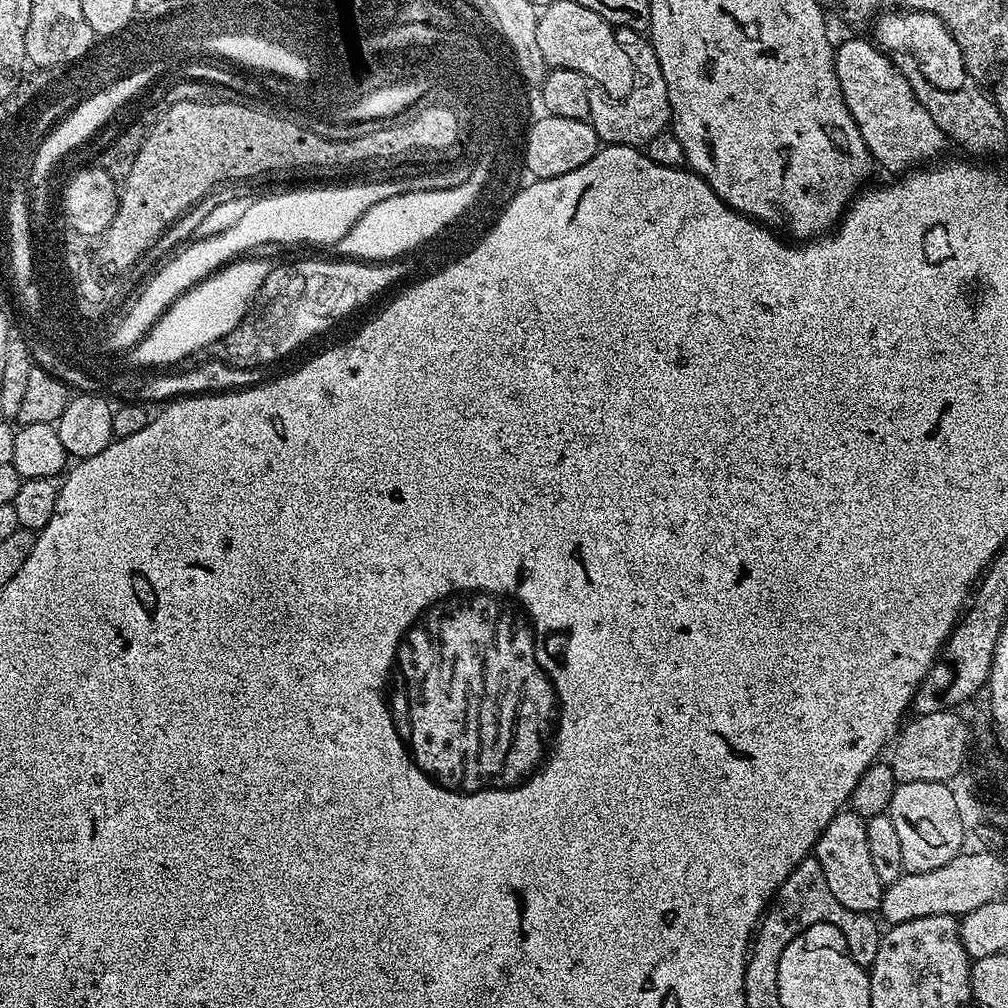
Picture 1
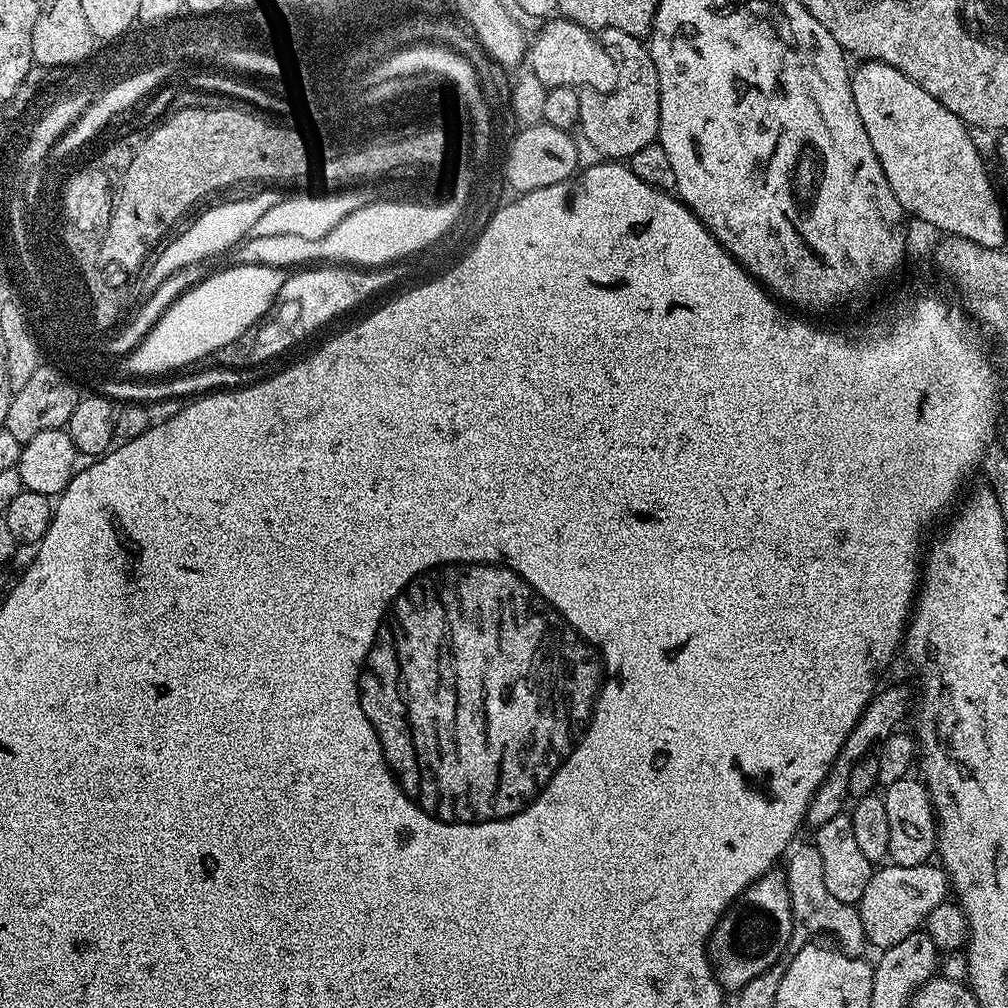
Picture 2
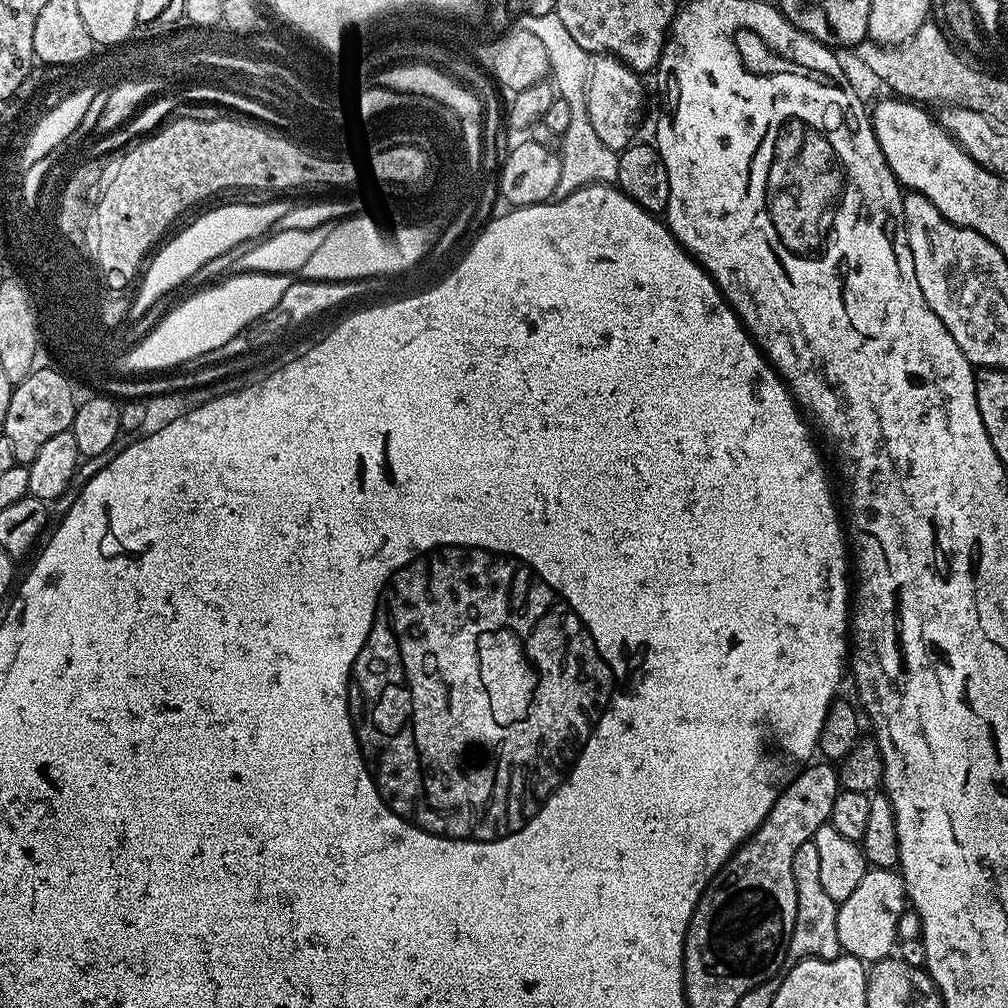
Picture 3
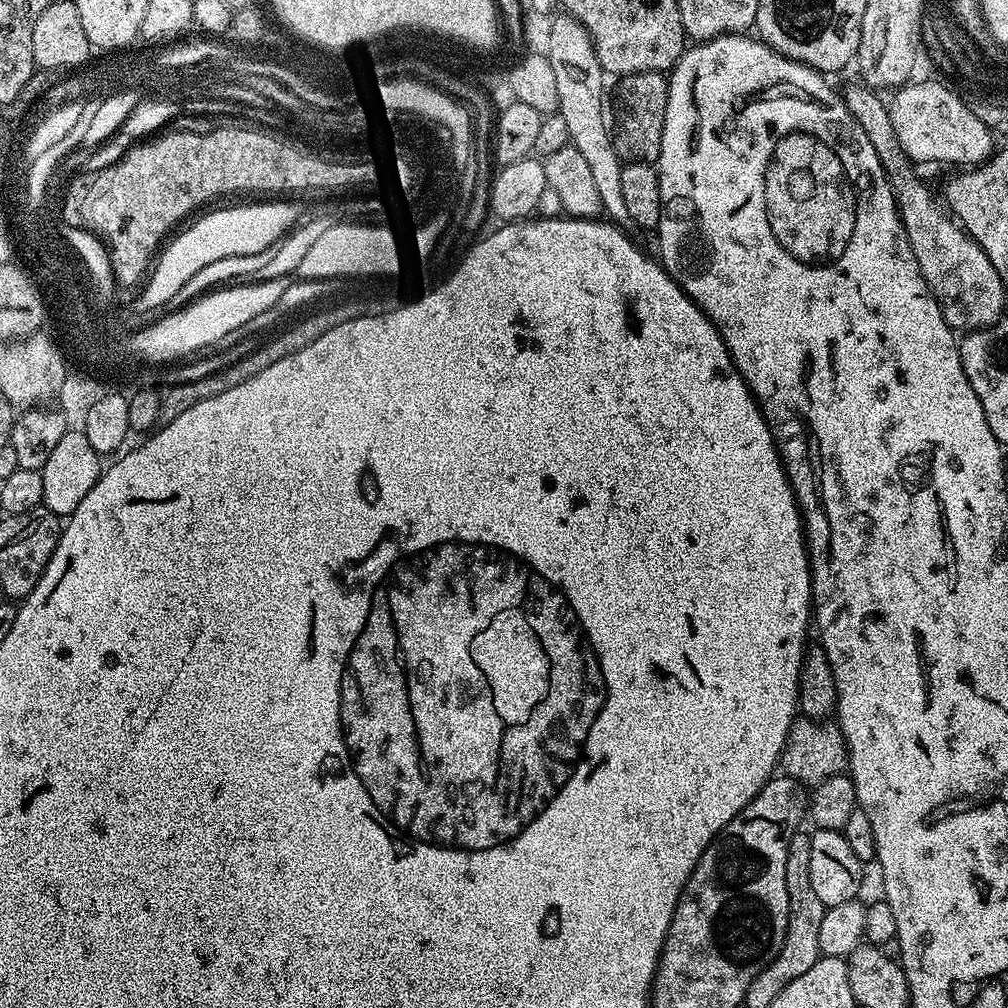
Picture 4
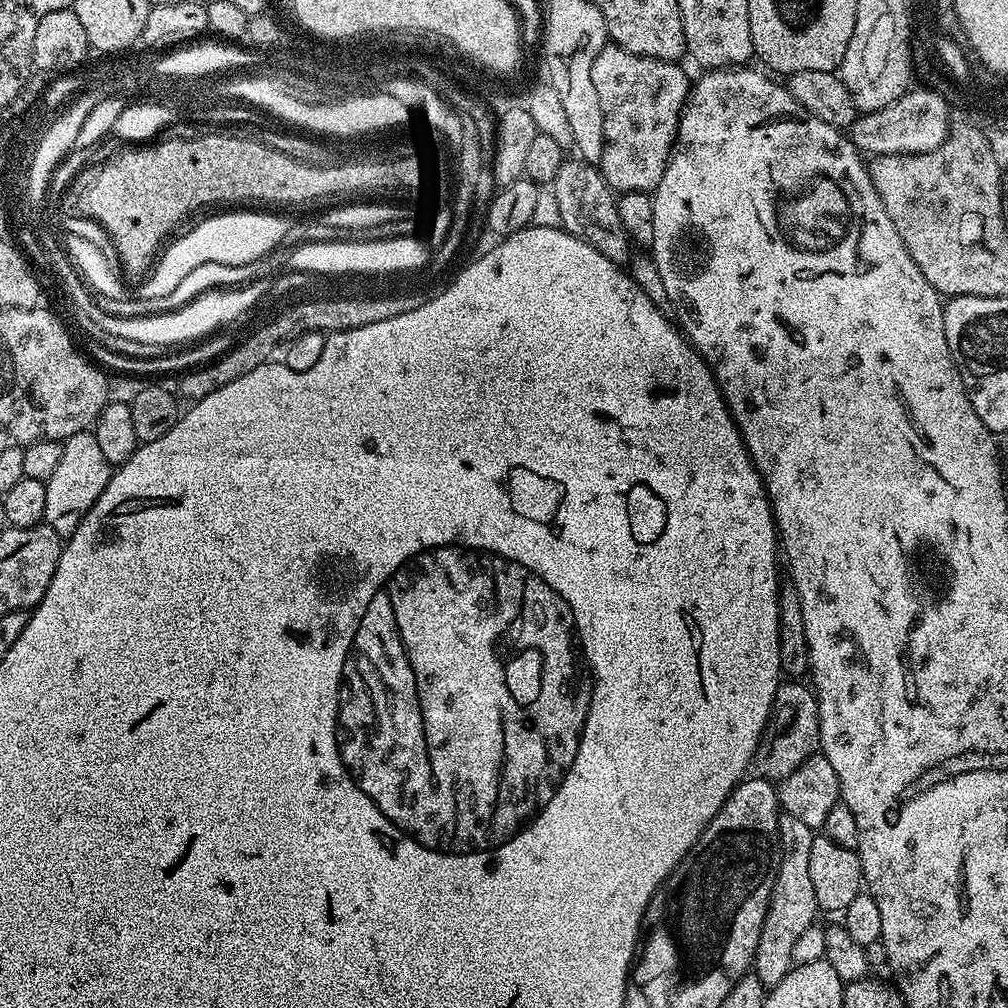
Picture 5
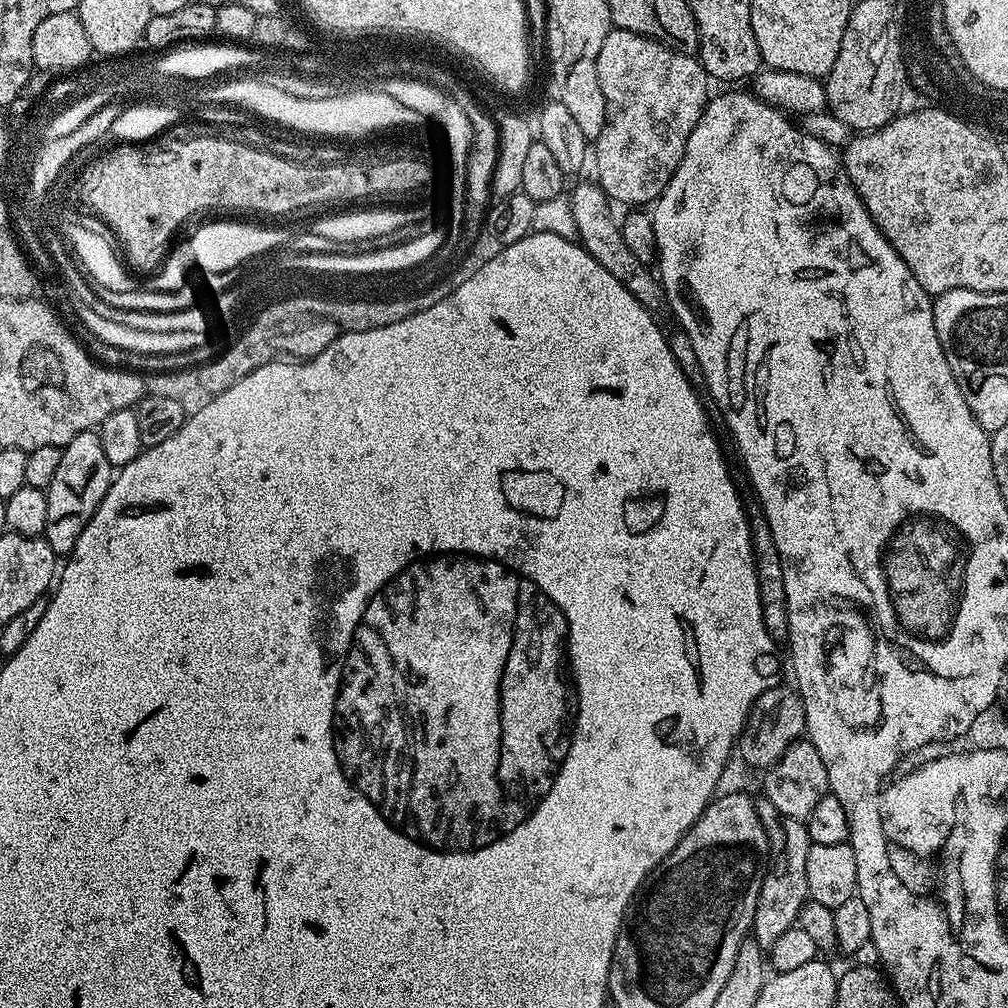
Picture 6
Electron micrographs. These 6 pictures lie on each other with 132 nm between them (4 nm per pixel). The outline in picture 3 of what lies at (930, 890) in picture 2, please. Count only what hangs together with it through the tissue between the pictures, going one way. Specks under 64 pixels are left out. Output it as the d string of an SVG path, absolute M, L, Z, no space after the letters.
M869 867L864 873L862 882L854 889L850 898L839 901L838 942L847 955L865 962L887 960L893 955L892 947L898 944L898 918L906 910L906 893L904 879L899 871L891 868Z

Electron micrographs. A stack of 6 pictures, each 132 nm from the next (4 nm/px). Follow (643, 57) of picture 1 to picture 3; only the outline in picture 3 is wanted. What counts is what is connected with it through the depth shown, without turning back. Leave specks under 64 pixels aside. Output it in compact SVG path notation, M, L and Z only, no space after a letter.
M600 54L592 61L592 73L588 93L587 109L595 133L610 150L621 153L637 139L640 115L644 112L644 84L641 73L629 68L614 56Z

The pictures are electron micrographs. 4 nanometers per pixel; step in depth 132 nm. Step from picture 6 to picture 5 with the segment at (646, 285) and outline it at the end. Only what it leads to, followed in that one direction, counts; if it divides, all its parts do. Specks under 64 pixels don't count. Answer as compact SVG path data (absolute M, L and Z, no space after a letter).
M579 158L565 159L552 179L550 191L557 199L558 214L561 215L559 227L574 238L585 240L594 250L606 254L618 265L623 265L630 255L630 237L626 226L622 226L622 218L618 218L617 197L609 188L599 167Z

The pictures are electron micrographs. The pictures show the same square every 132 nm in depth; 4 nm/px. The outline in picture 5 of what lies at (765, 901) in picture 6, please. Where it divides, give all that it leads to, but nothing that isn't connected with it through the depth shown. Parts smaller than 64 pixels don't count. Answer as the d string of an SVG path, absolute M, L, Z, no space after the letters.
M781 811L780 814L780 865L770 894L770 906L766 922L762 928L762 938L758 940L758 950L752 959L754 975L764 983L765 989L771 990L792 967L794 946L798 938L806 934L811 924L817 923L818 909L814 898L814 885L810 878L810 849L814 846L811 831L802 830L794 814Z

